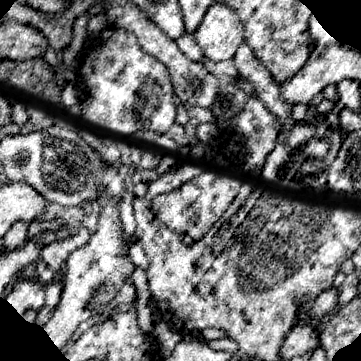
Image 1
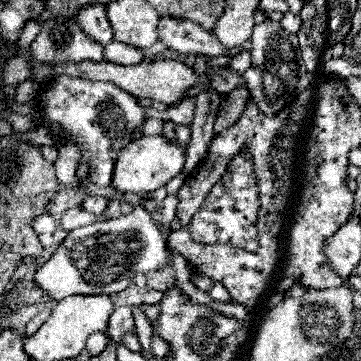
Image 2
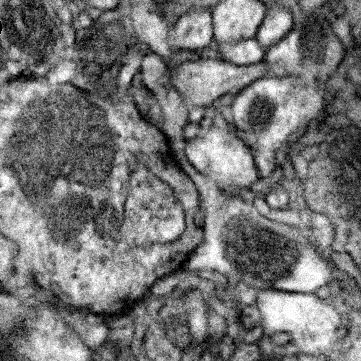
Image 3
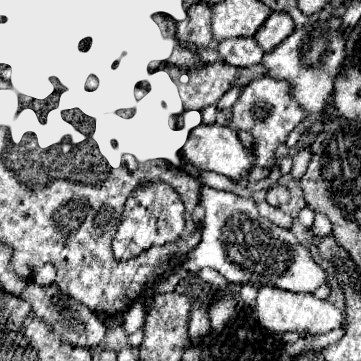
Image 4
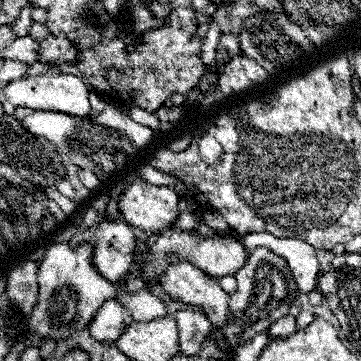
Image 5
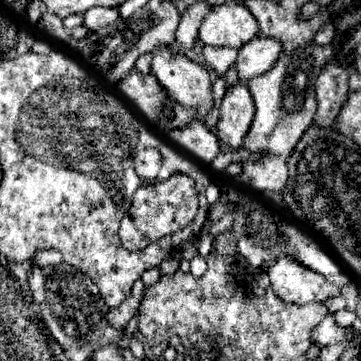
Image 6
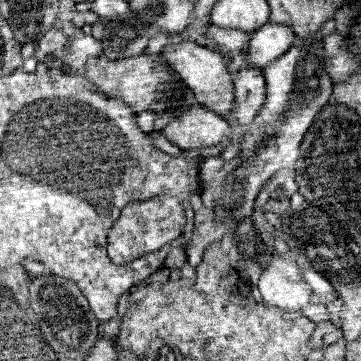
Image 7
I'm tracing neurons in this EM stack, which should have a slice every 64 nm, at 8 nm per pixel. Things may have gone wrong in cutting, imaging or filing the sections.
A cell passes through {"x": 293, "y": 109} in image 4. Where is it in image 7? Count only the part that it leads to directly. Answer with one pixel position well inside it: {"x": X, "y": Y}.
{"x": 250, "y": 84}

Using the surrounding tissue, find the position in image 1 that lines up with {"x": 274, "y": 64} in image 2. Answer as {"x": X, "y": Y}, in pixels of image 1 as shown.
{"x": 306, "y": 143}

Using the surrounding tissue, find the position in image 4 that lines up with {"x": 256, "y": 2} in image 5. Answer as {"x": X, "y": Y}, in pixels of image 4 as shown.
{"x": 76, "y": 360}

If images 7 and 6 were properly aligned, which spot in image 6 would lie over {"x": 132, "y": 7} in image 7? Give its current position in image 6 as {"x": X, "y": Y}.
{"x": 123, "y": 18}

